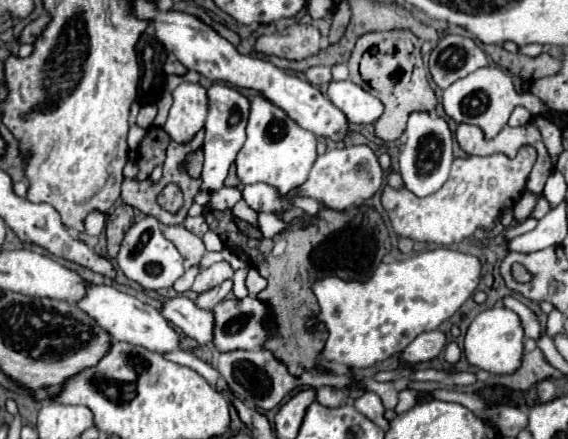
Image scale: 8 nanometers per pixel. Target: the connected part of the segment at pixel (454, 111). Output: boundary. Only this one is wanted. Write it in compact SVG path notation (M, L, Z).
M483 67L473 73L469 73L463 79L457 79L443 91L443 107L445 113L455 119L457 123L471 123L479 125L485 133L485 137L495 137L505 125L511 115L511 111L517 105L524 106L532 115L551 112L549 107L532 93L519 94L513 87L513 81L509 75L505 75L499 67Z

